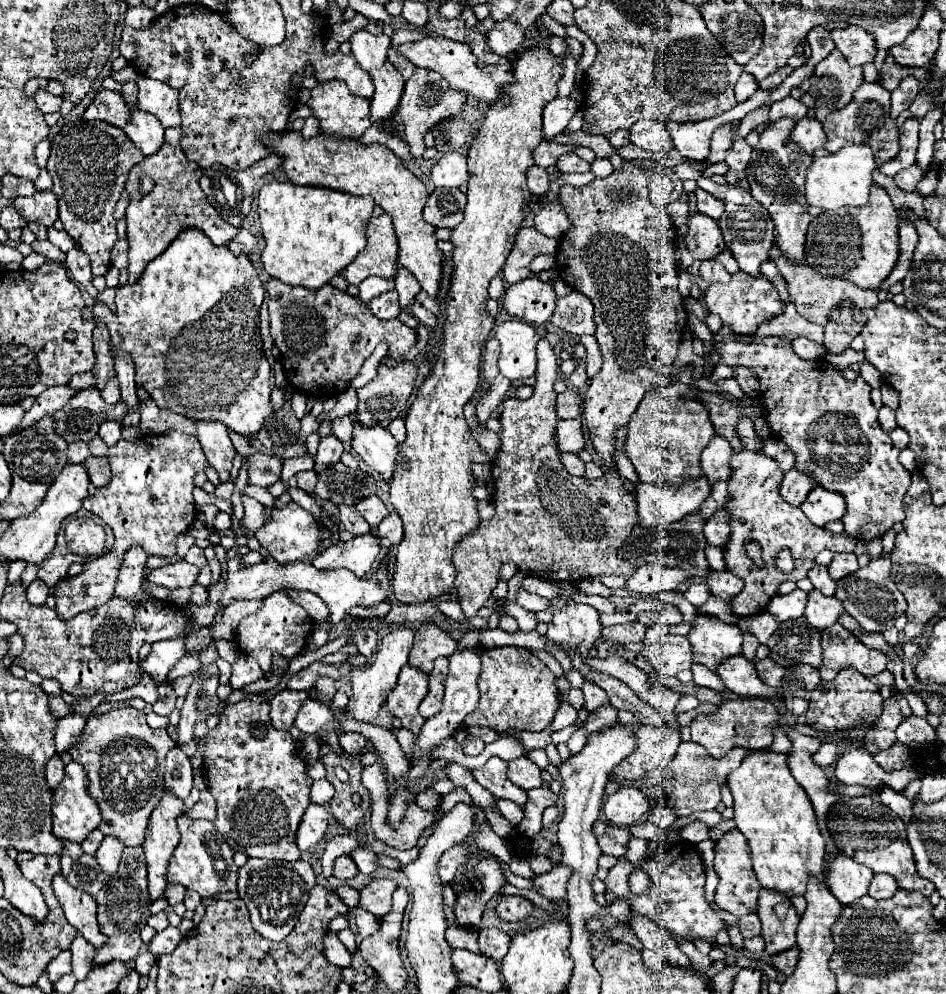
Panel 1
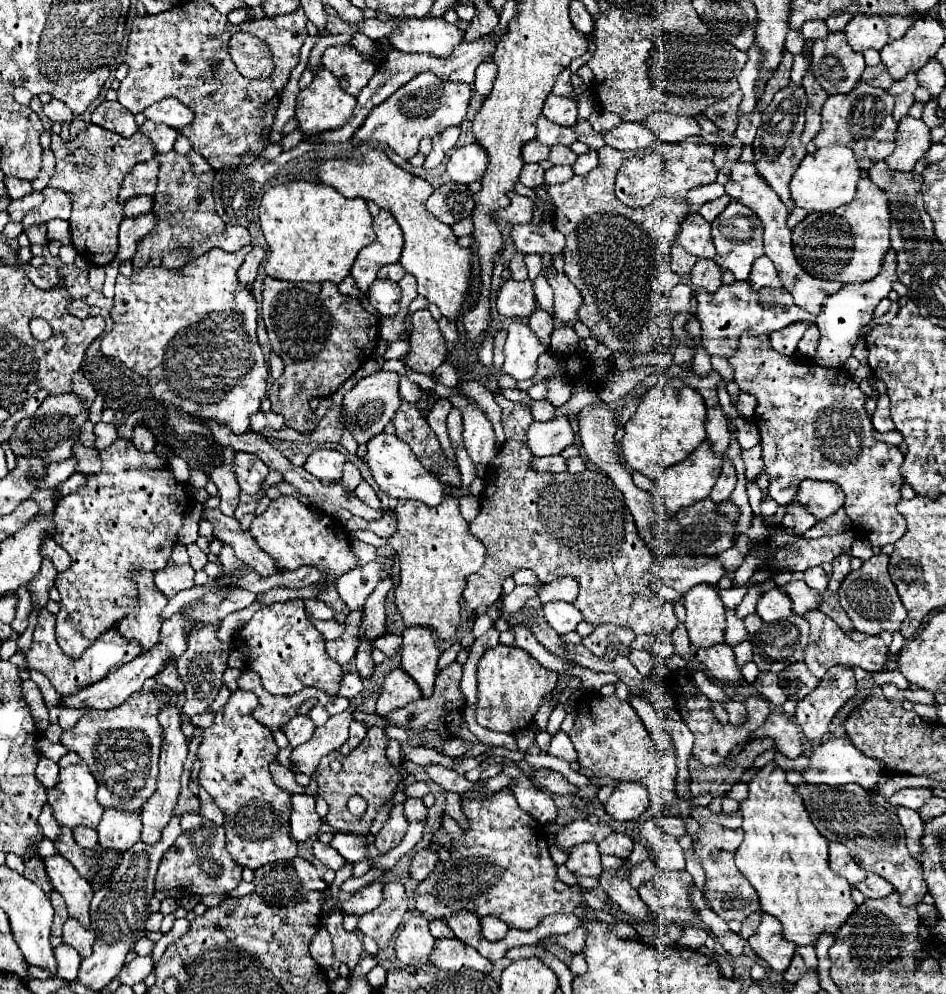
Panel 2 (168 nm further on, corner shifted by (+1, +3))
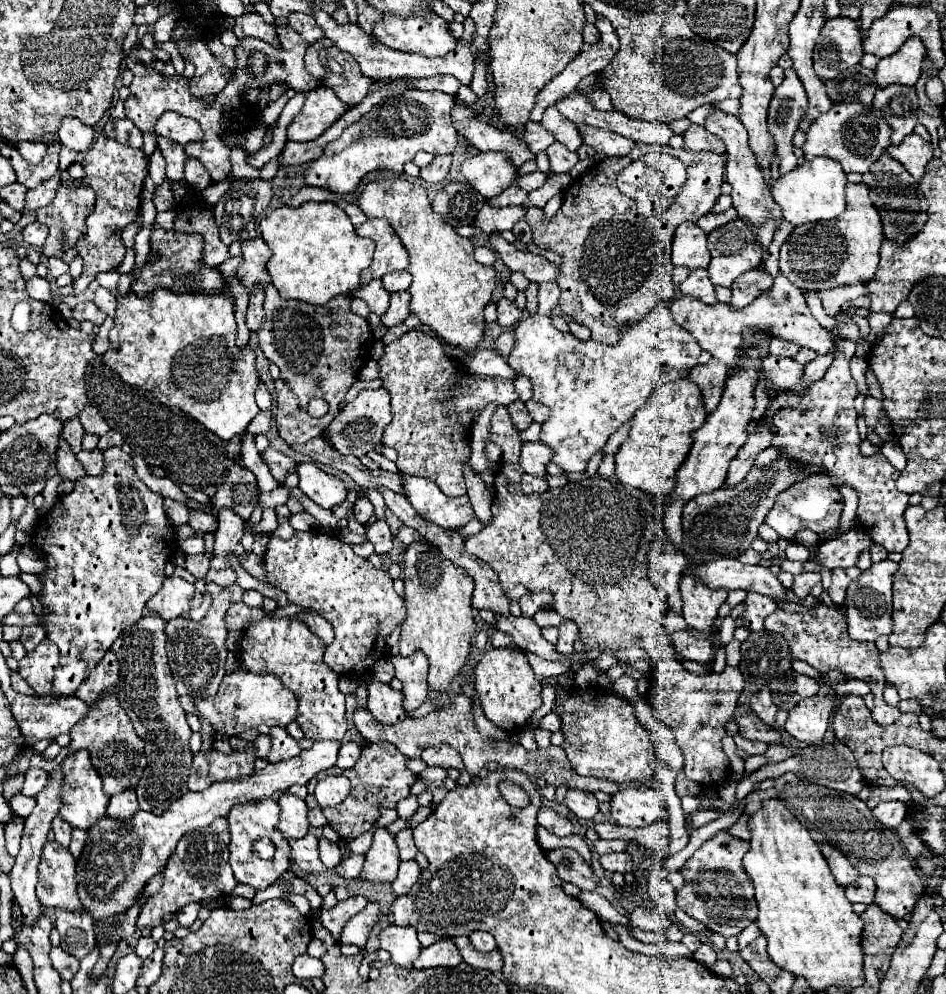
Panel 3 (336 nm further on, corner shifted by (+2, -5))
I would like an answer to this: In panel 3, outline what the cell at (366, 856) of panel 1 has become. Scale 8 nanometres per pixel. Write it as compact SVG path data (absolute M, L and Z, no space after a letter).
M320 837L320 839L318 839L318 851L320 851L320 861L322 861L328 869L334 869L334 867L338 865L338 861L342 861L338 843L332 843L332 841L328 841L326 837Z

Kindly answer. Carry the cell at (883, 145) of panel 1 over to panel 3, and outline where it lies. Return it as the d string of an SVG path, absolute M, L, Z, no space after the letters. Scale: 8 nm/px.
M838 103L830 111L822 113L806 131L806 141L802 145L804 157L810 161L818 155L838 161L844 173L866 173L868 167L884 153L890 145L890 127L882 117L880 109L858 105L858 103Z

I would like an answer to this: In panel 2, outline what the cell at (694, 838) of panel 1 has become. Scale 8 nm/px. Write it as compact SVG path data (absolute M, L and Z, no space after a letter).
M657 817L655 821L657 821L659 827L661 827L665 833L669 833L669 835L681 837L681 835L687 833L687 831L685 831L685 823L683 823L681 817Z

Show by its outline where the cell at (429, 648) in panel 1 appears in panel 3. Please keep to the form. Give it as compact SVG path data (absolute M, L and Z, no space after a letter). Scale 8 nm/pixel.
M414 653L410 657L394 655L390 661L396 669L396 679L400 679L404 685L404 689L402 689L404 709L414 711L428 697L428 683L426 683L428 661L426 661L426 655L422 655L422 653Z

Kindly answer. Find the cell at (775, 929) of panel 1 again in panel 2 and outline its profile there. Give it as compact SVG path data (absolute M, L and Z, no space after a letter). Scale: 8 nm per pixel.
M763 913L757 933L749 937L749 945L759 957L767 961L773 971L779 973L789 967L795 953L795 945L791 945L791 941L783 941L783 935L779 933L779 921L775 921L775 917L769 917L769 913Z

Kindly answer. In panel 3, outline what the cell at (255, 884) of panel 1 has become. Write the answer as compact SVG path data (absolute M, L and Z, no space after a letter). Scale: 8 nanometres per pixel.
M290 871L282 873L282 877L278 877L278 881L276 881L274 885L270 885L268 889L258 891L252 901L254 901L254 903L264 903L264 901L268 901L268 899L282 899L282 897L292 895L292 893L304 895L304 897L310 901L312 911L318 909L320 903L322 903L322 897L316 893L316 889L312 889L304 879L296 877L296 875L290 873Z

